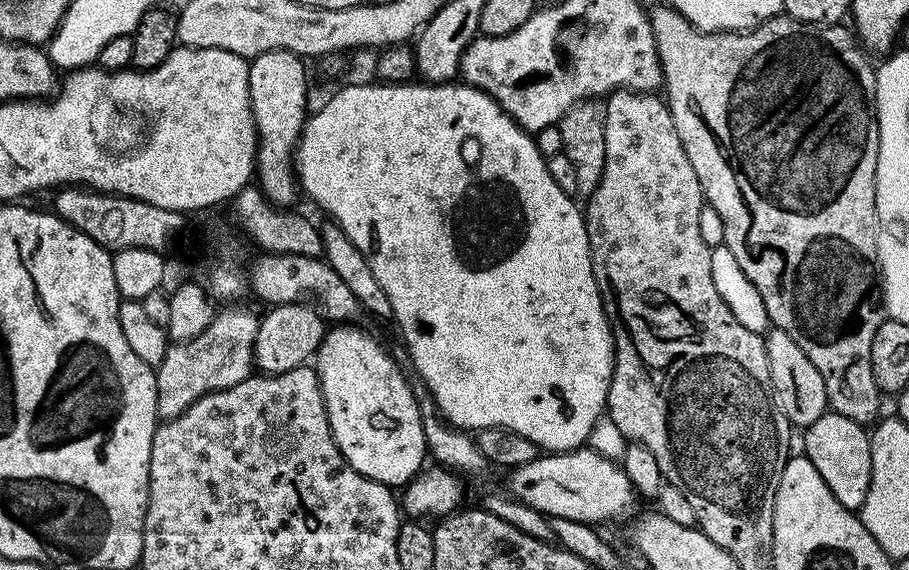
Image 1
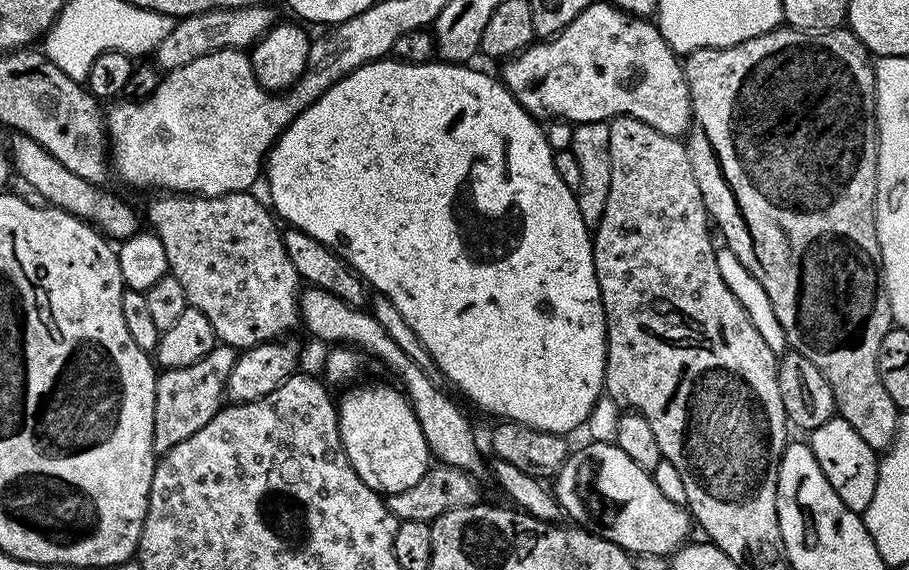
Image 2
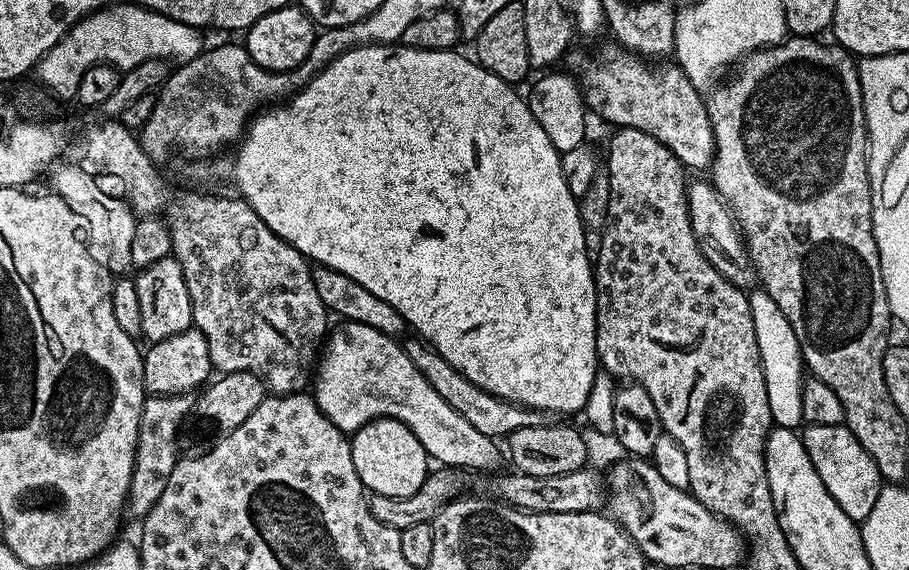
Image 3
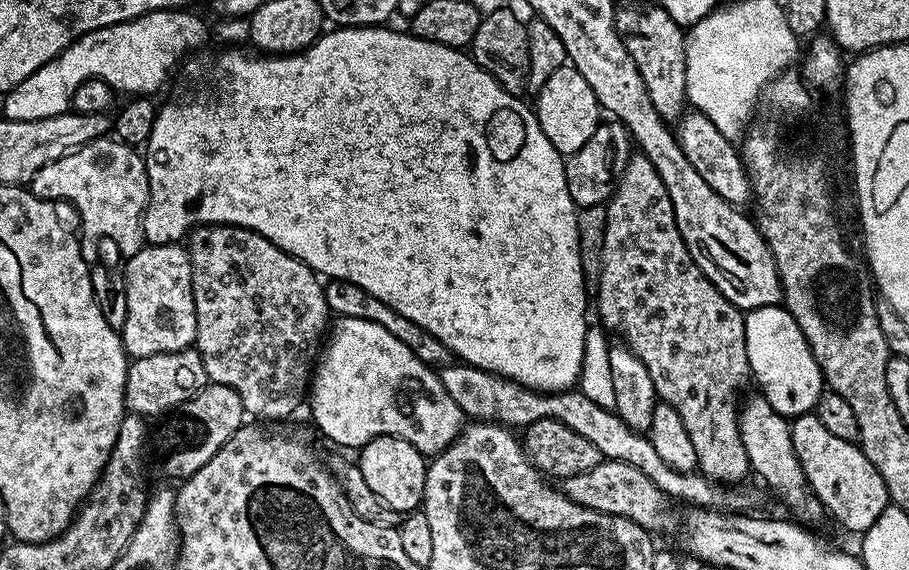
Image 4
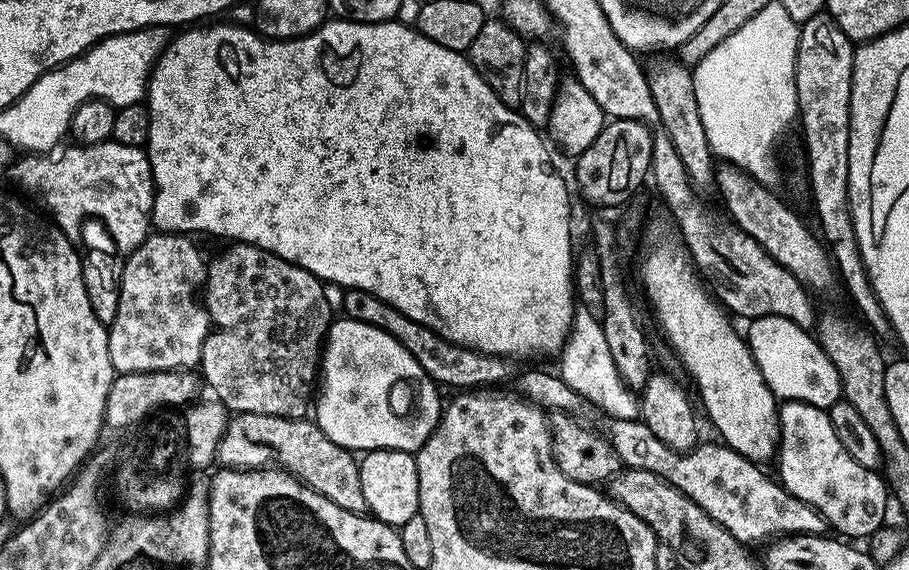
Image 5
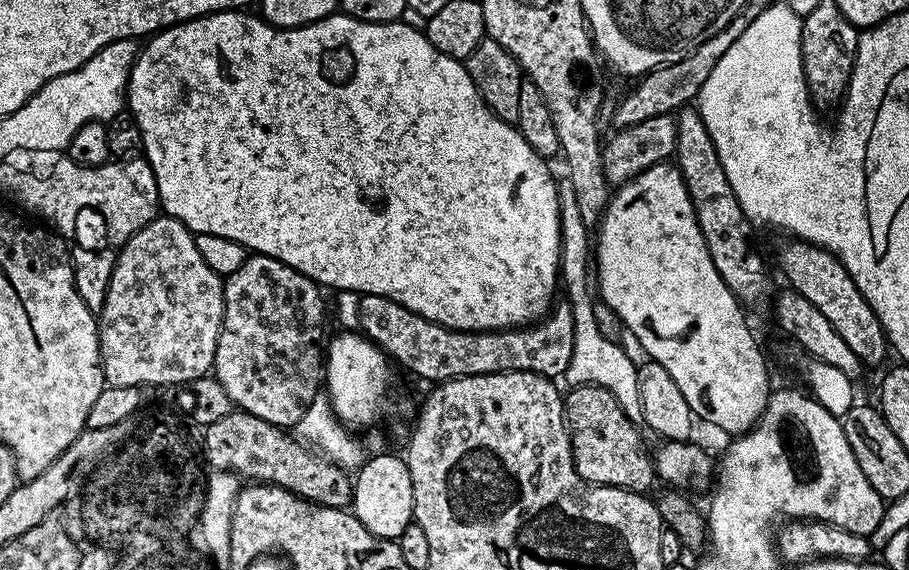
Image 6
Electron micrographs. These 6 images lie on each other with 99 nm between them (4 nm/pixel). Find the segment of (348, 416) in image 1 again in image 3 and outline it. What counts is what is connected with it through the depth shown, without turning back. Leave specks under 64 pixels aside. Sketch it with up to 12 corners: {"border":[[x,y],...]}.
{"border":[[398,420],[351,433],[354,470],[365,489],[406,498],[430,459]]}

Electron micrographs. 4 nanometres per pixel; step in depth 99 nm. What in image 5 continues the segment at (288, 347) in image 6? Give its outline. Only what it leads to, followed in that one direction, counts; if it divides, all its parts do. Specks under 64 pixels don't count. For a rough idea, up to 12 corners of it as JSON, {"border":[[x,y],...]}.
{"border":[[257,244],[206,268],[198,365],[229,413],[307,417],[334,311]]}

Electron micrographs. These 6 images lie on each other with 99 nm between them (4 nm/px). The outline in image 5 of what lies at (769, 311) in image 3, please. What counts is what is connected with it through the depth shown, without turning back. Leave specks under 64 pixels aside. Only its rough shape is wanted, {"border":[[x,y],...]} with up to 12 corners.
{"border":[[758,316],[748,349],[777,401],[833,408],[834,362],[809,329]]}

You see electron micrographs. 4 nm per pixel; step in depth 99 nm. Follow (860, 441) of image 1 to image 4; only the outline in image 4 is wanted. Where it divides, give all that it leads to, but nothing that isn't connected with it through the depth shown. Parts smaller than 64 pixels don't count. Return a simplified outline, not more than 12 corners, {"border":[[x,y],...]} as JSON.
{"border":[[814,414],[790,427],[808,487],[848,532],[890,501],[859,443]]}

